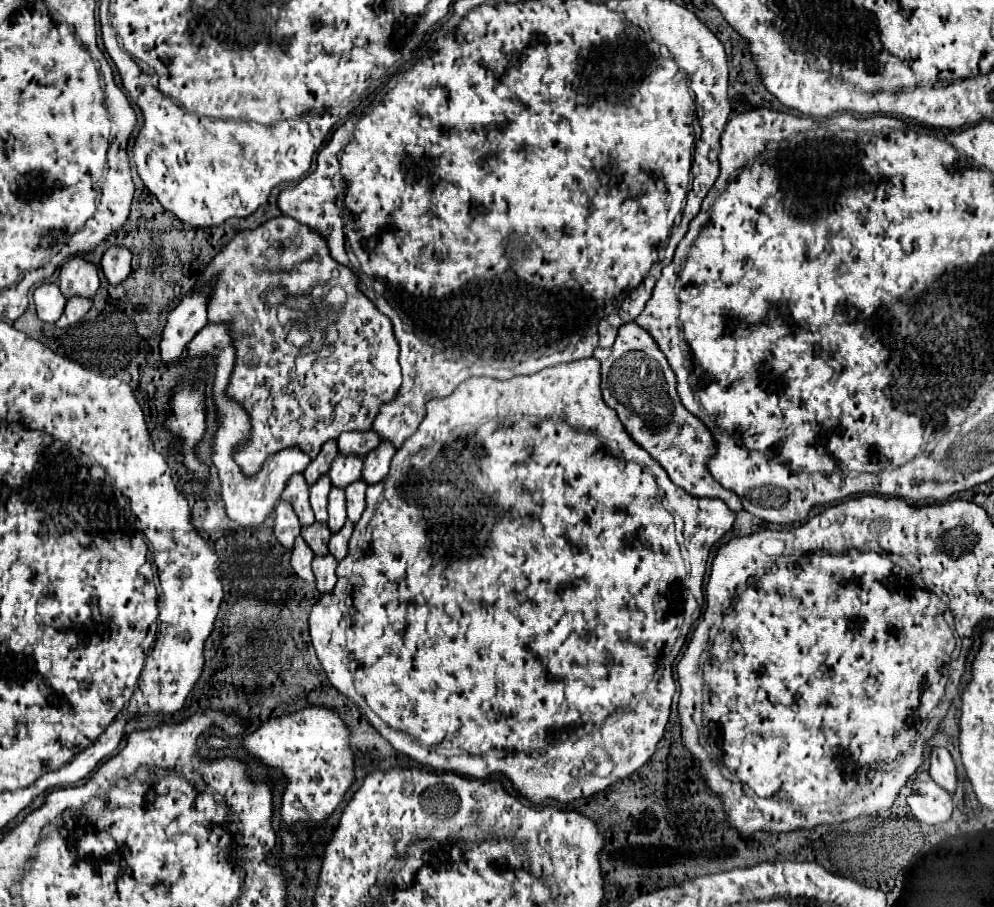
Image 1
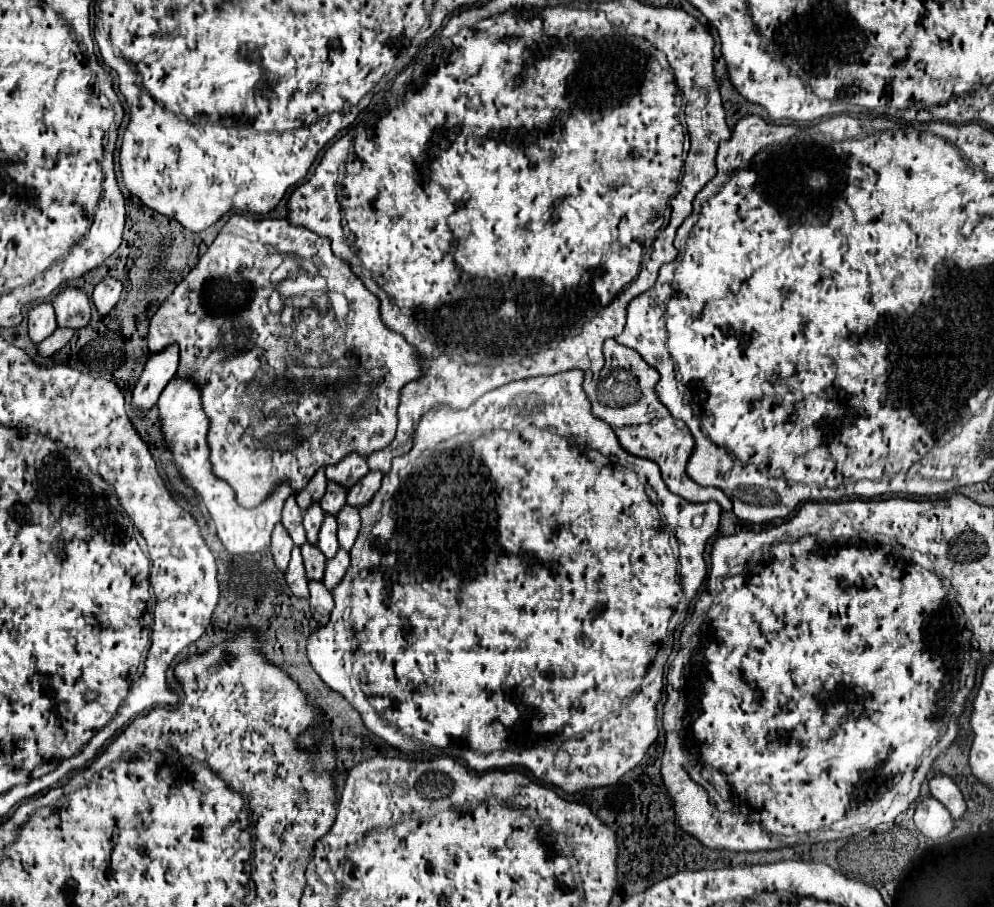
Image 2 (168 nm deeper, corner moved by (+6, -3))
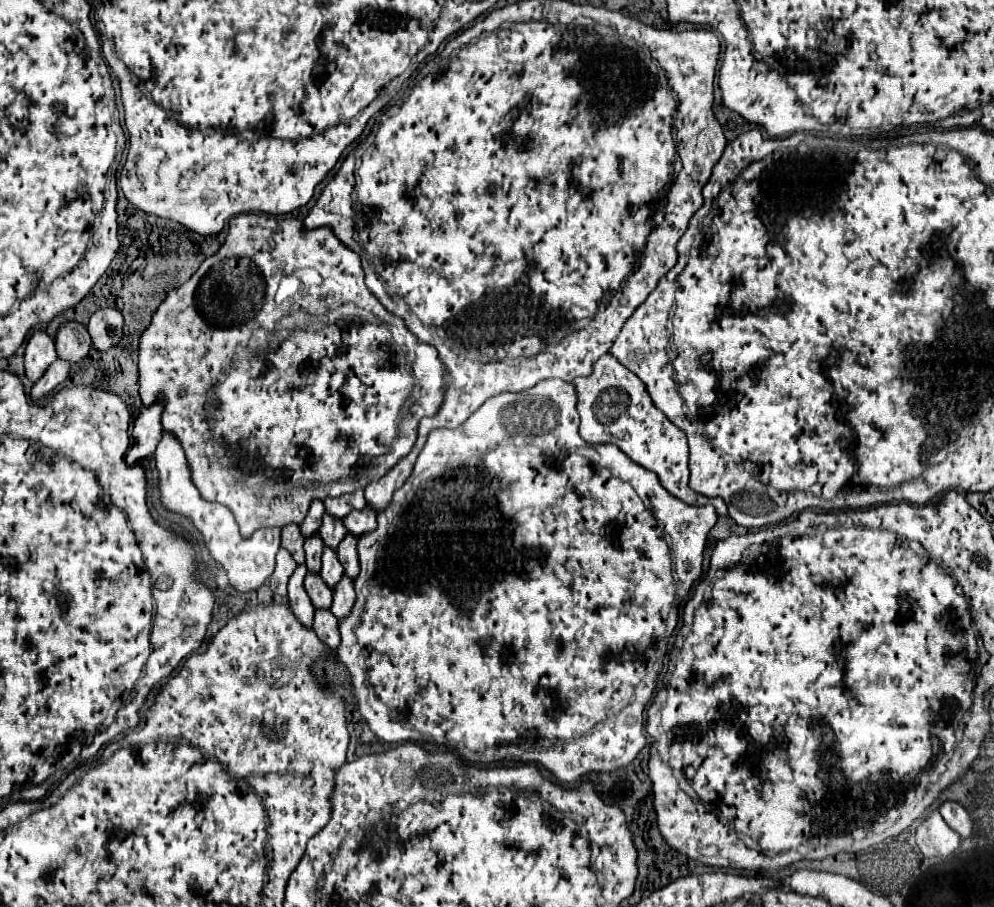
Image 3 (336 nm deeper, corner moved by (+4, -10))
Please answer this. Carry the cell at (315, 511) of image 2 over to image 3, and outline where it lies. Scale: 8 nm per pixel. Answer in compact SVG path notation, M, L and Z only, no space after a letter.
M318 533L312 535L312 539L306 539L304 551L306 551L306 567L308 567L308 571L318 573L320 565L322 565L322 551L324 551L324 543L322 543Z

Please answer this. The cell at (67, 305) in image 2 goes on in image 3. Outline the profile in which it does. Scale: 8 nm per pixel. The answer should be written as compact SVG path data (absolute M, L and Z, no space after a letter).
M74 321L62 325L56 335L58 357L68 363L80 363L88 355L90 345L92 345L92 341L90 341L86 327L80 323L74 323Z

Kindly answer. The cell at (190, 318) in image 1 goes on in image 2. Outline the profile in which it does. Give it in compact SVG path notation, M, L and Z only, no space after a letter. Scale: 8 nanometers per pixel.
M170 344L170 348L162 348L162 352L154 352L154 356L148 356L144 372L132 394L132 408L148 410L158 402L162 388L178 370L178 356L178 344Z

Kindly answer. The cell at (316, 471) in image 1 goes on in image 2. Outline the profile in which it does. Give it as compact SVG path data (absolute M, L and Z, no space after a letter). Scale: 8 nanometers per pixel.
M320 468L310 482L306 484L306 488L302 488L302 492L296 494L296 502L302 510L306 510L314 500L320 500L326 492L326 476L324 476L324 468Z

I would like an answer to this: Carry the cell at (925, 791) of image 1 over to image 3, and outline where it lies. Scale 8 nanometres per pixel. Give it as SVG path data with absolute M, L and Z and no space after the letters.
M938 811L930 813L916 831L916 845L926 857L946 857L960 847L962 839L952 831Z

